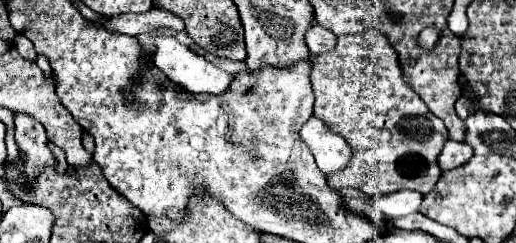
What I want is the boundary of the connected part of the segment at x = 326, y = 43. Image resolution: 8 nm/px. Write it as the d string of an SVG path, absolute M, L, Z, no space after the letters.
M312 24L312 28L306 34L306 44L312 54L324 54L336 46L336 36L330 30L326 30L318 24Z

